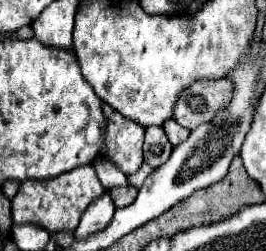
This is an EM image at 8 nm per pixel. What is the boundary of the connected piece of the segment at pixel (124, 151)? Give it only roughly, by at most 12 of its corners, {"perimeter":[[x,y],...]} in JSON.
{"perimeter":[[114,111],[102,155],[125,175],[142,165],[144,127]]}

